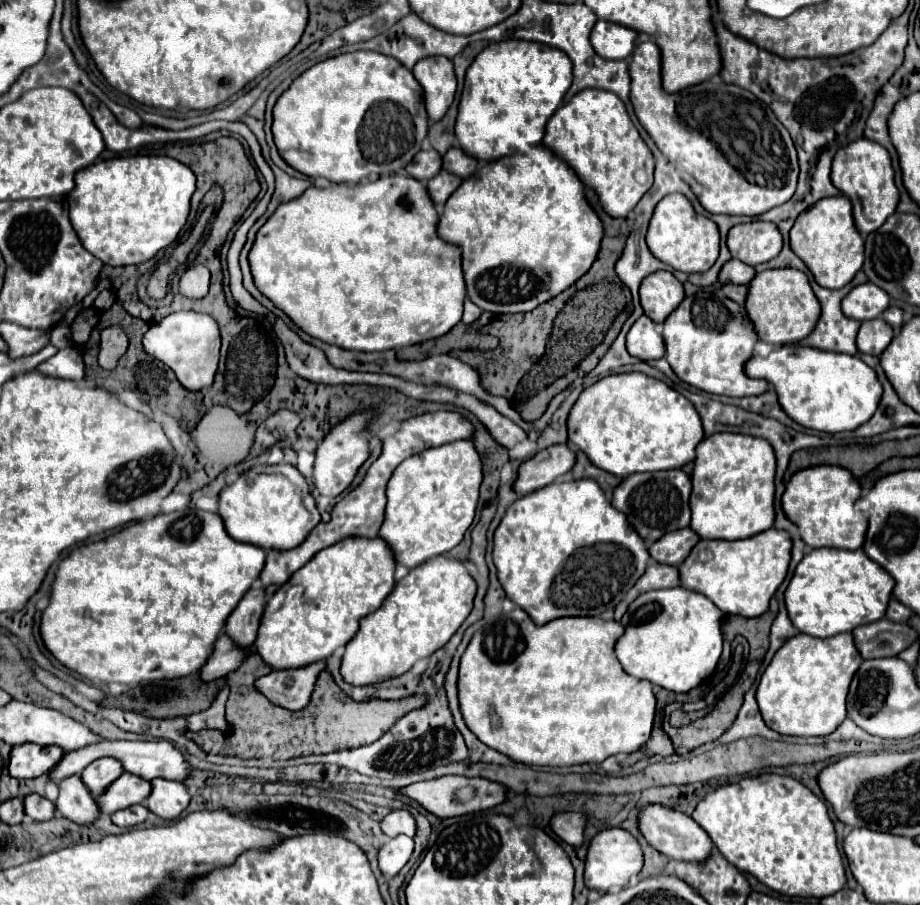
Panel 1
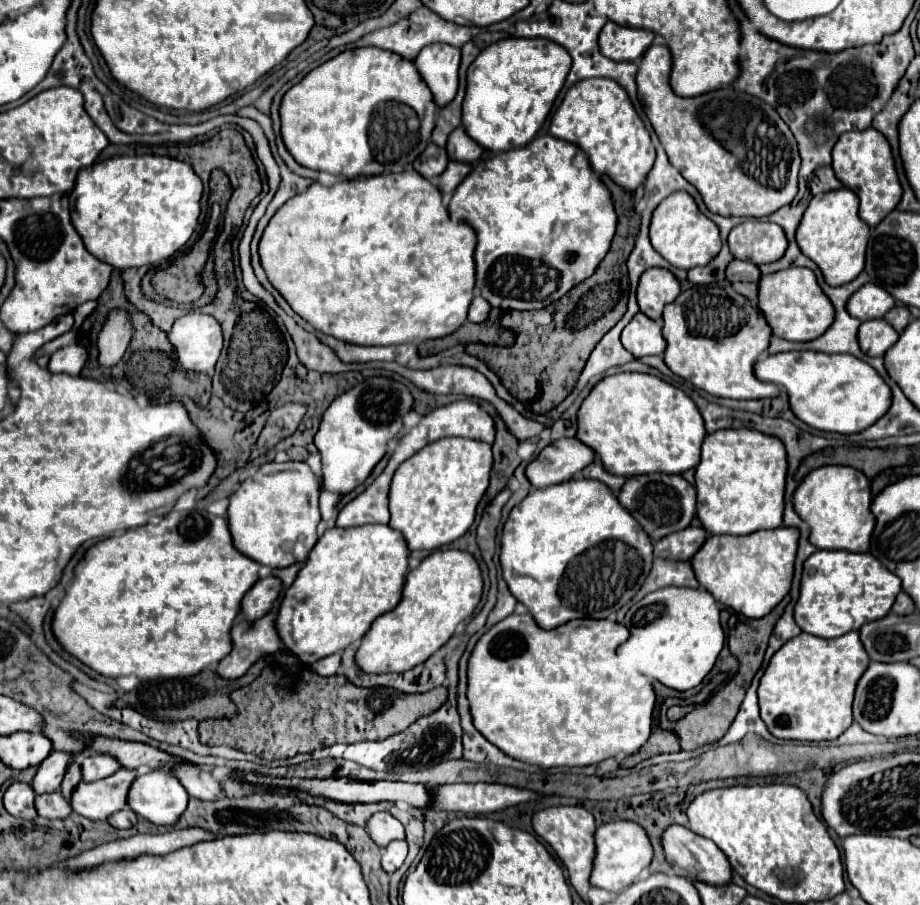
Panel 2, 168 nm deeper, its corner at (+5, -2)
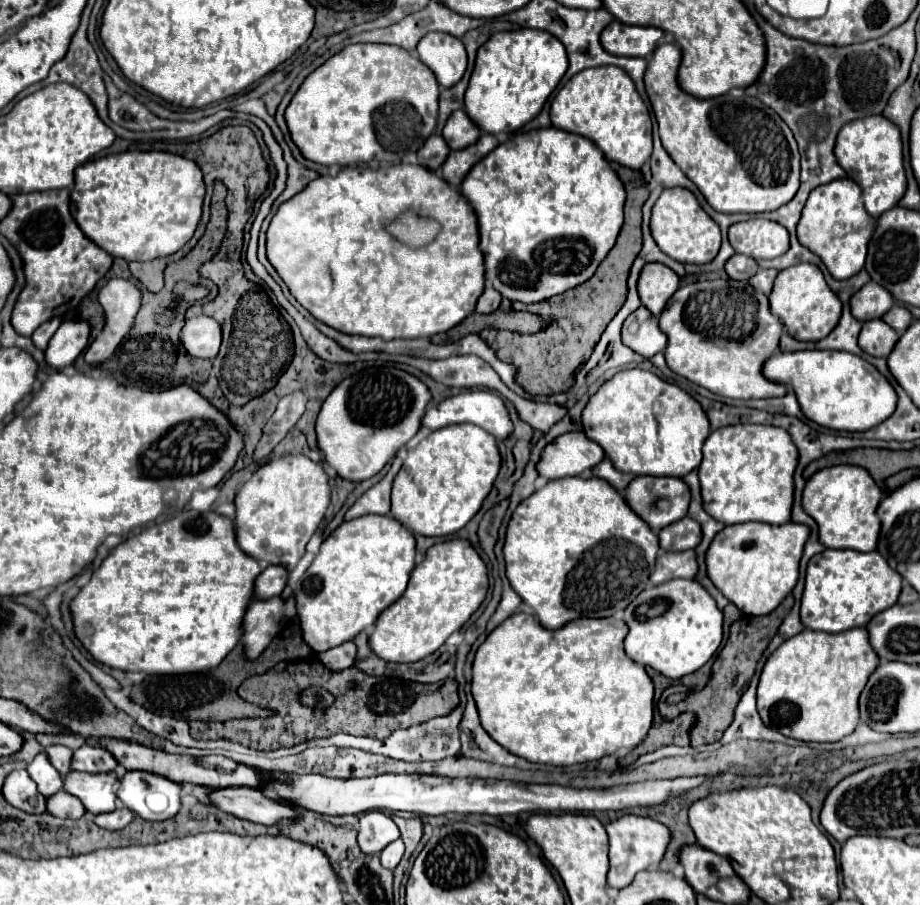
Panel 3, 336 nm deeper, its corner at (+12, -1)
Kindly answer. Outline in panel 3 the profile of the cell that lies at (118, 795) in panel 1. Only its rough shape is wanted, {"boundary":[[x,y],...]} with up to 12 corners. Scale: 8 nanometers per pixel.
{"boundary":[[76,773],[64,789],[92,815],[116,809],[118,775]]}

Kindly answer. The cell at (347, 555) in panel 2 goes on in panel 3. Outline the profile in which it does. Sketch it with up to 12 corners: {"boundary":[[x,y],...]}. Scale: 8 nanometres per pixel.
{"boundary":[[390,515],[344,521],[292,589],[314,653],[402,597],[416,541]]}

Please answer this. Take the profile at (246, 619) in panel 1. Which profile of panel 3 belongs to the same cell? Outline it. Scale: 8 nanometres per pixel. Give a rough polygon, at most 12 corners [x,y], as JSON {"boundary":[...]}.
{"boundary":[[266,567],[254,583],[254,599],[280,595],[288,573]]}

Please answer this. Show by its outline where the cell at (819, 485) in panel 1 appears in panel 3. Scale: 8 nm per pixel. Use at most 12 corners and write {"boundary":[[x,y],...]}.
{"boundary":[[836,465],[804,485],[826,548],[874,551],[882,489]]}

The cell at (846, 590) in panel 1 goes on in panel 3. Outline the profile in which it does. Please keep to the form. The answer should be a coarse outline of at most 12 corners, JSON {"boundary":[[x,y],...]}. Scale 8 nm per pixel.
{"boundary":[[880,553],[808,561],[800,621],[840,633],[896,603]]}

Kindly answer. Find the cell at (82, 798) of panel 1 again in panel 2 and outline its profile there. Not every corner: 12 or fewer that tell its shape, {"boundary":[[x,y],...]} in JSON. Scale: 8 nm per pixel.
{"boundary":[[71,762],[61,784],[63,796],[81,782],[79,762]]}

